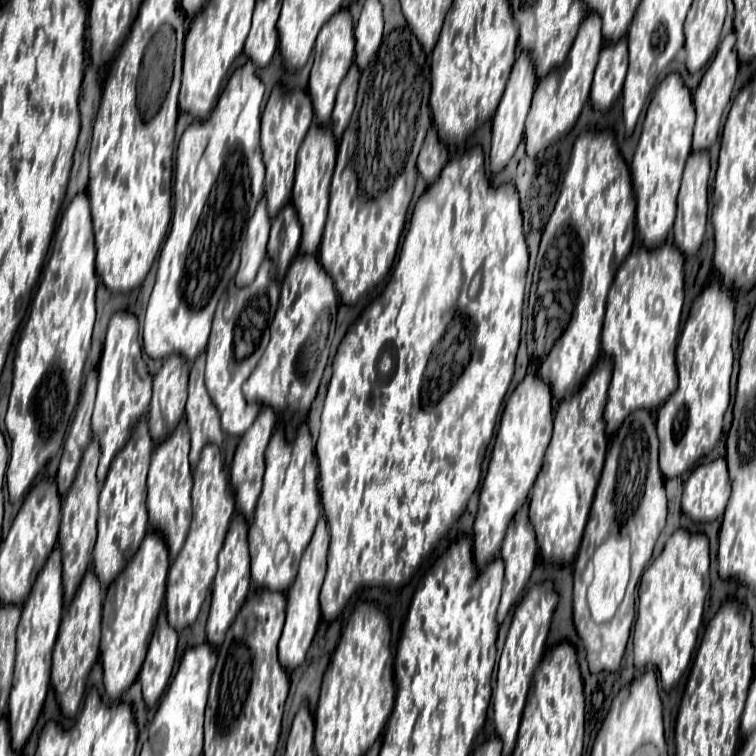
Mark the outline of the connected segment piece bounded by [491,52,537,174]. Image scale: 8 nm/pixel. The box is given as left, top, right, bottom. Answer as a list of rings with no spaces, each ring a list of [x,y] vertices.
[[[521,52],[515,60],[511,78],[507,82],[505,94],[501,98],[501,104],[493,116],[493,144],[491,144],[491,172],[499,174],[507,162],[513,158],[517,146],[523,142],[523,130],[525,130],[525,118],[531,106],[533,90],[535,90],[537,78],[533,72],[533,60],[529,60],[529,52]]]

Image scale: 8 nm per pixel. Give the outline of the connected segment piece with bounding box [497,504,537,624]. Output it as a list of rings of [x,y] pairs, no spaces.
[[[527,504],[515,514],[513,522],[507,528],[507,536],[501,548],[501,558],[505,562],[505,584],[503,584],[501,604],[497,610],[499,624],[505,620],[509,610],[519,600],[535,568],[537,542],[535,542],[533,526],[527,516]]]

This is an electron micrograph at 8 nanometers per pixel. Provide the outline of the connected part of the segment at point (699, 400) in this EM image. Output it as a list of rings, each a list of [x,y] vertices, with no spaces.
[[[711,280],[701,292],[701,296],[693,302],[691,314],[679,338],[679,346],[677,346],[679,388],[657,412],[657,436],[661,442],[659,464],[661,464],[661,472],[665,478],[681,476],[689,468],[693,468],[697,460],[709,454],[715,448],[717,440],[721,438],[723,414],[729,406],[729,380],[731,380],[731,370],[733,370],[733,348],[731,348],[733,318],[735,318],[735,308],[733,308],[731,292],[723,288],[721,282],[717,284],[715,280]]]

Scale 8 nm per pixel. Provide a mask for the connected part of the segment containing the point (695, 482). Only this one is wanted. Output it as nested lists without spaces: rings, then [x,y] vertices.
[[[725,458],[697,466],[685,482],[683,514],[693,522],[713,522],[723,516],[731,496]]]

